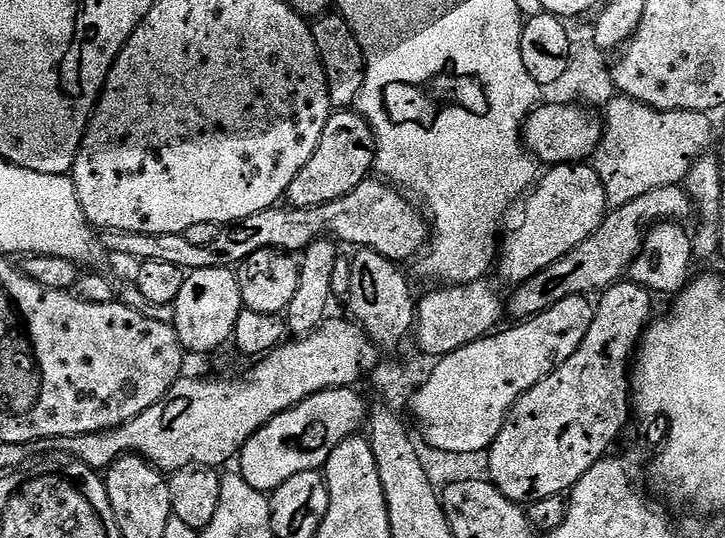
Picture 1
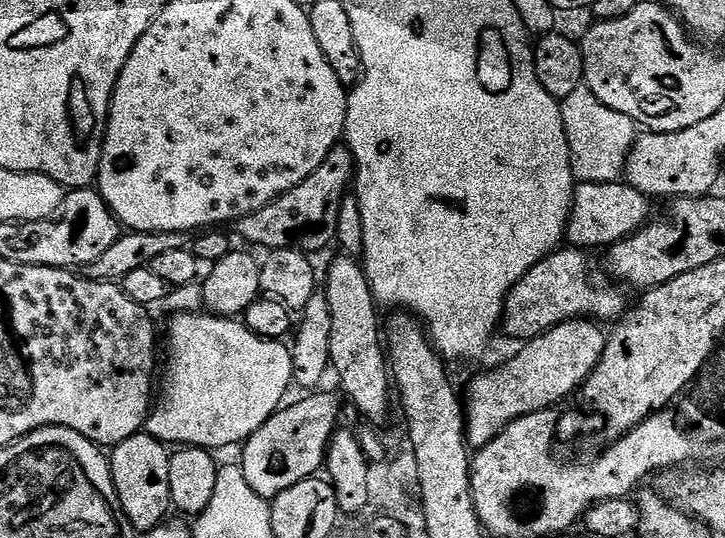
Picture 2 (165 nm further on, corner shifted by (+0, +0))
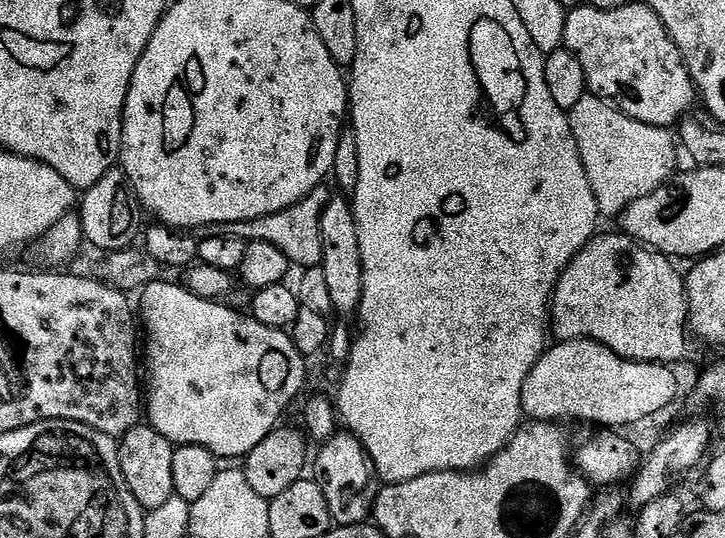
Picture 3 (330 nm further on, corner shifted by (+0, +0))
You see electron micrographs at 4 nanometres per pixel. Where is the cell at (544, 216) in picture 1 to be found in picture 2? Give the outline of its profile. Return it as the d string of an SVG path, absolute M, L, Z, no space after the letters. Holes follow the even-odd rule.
M627 182L581 183L572 200L572 213L568 215L567 243L581 250L607 249L618 241L625 240L627 236L637 232L643 224L648 223L650 219L648 204L650 204L649 197L632 188Z

